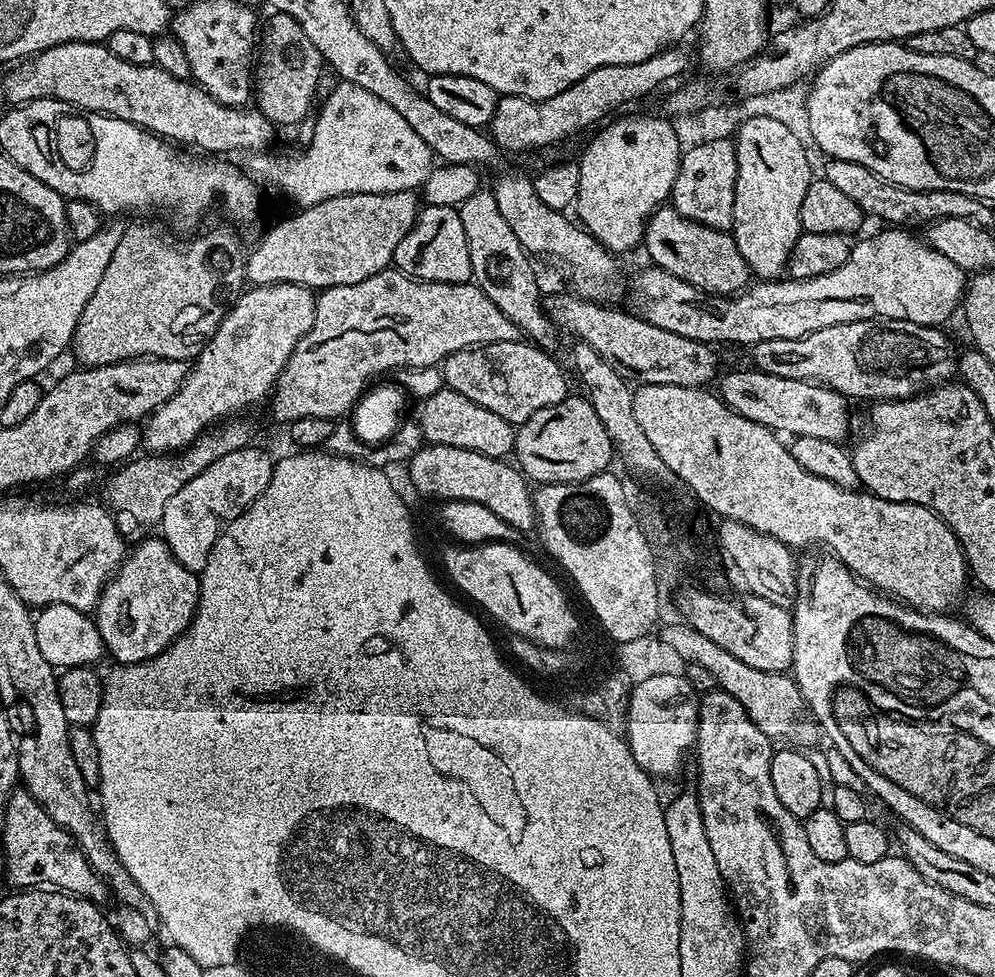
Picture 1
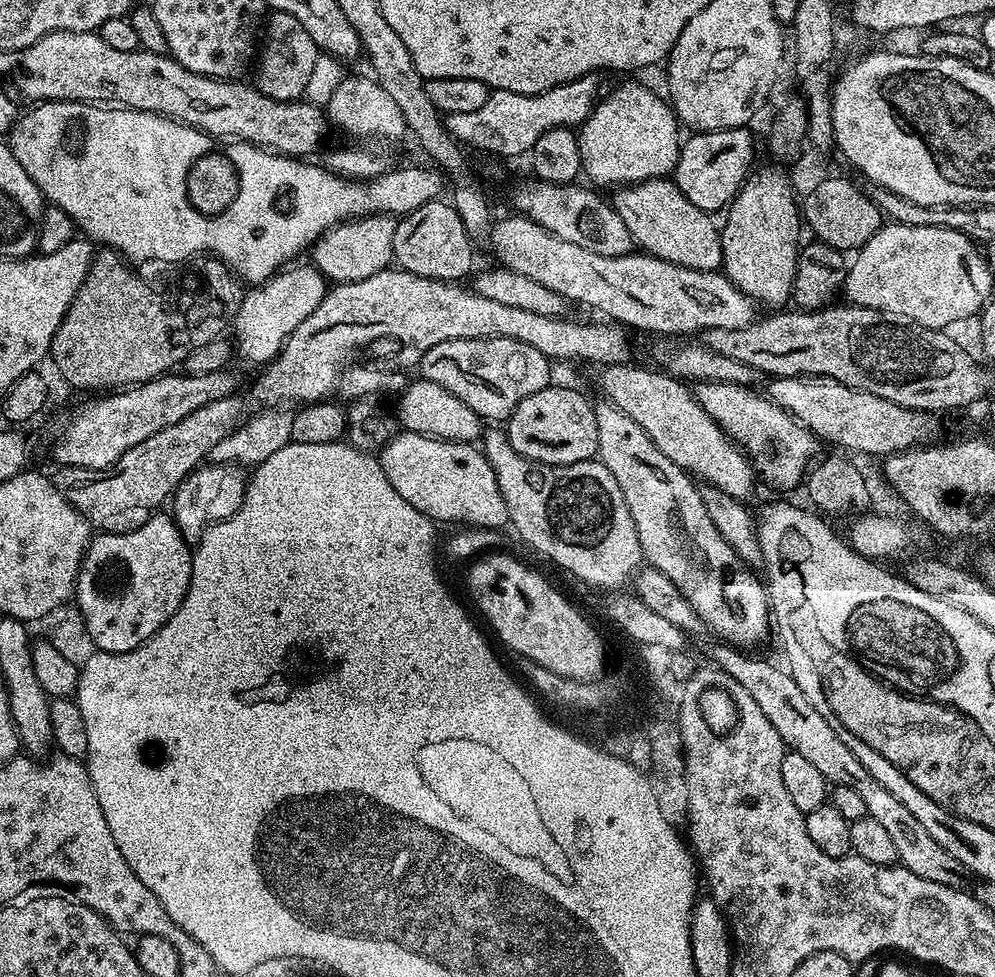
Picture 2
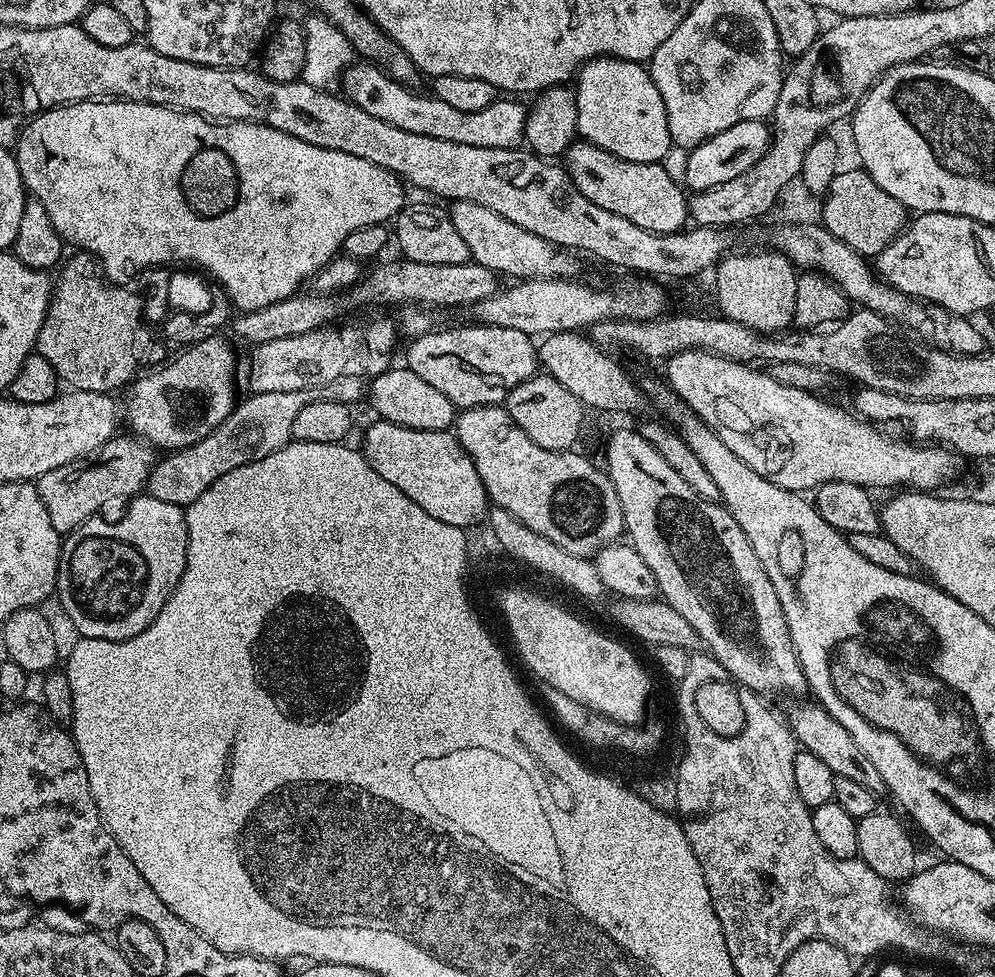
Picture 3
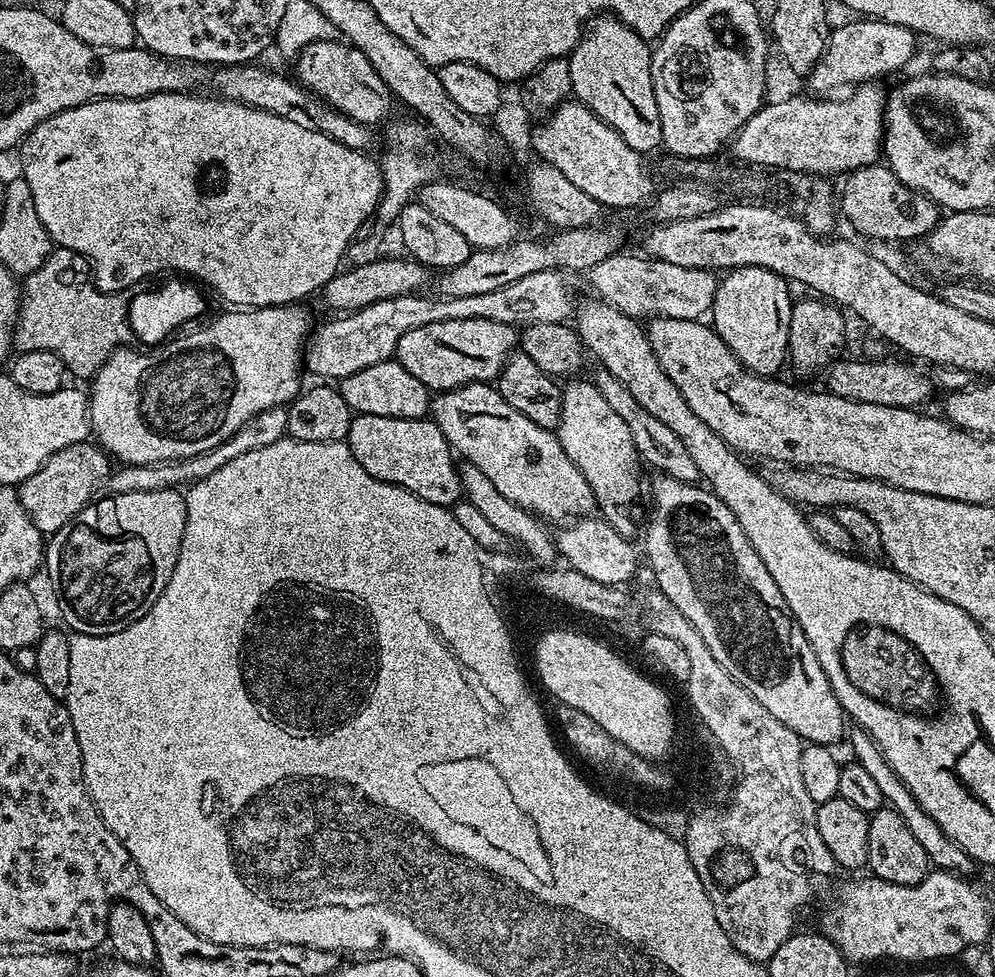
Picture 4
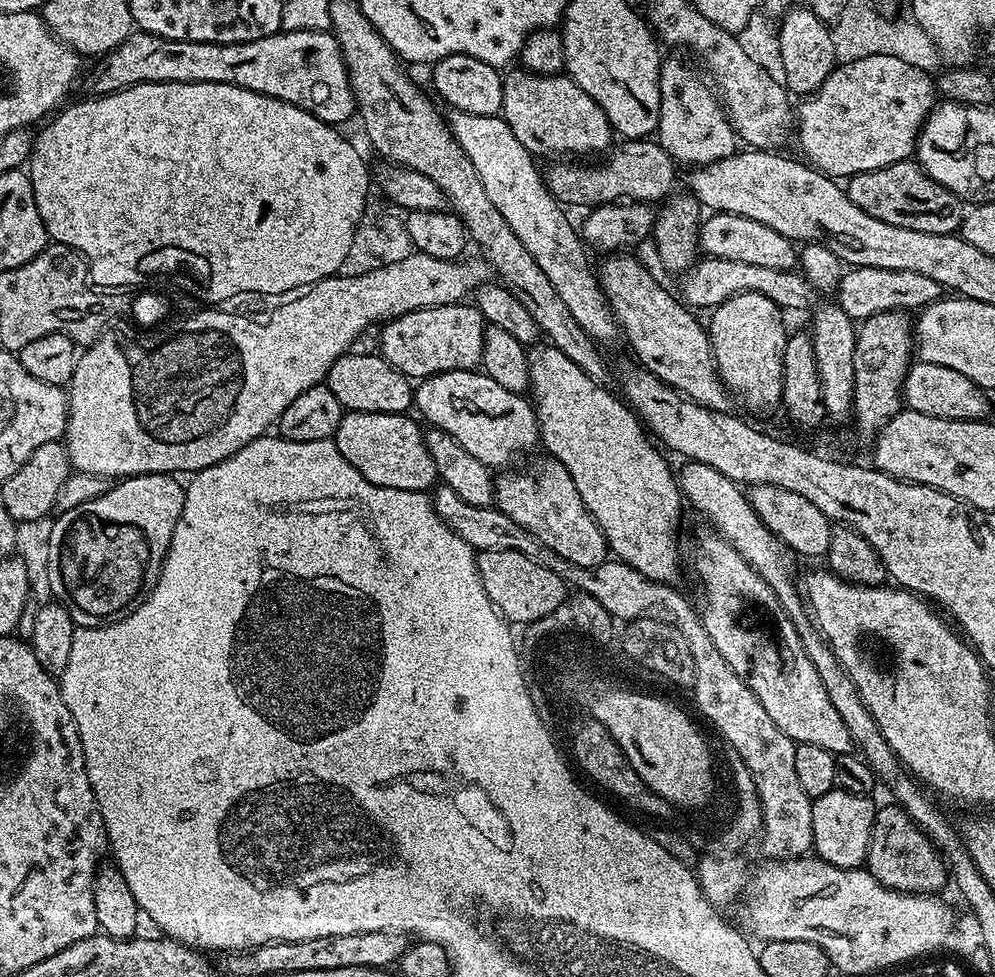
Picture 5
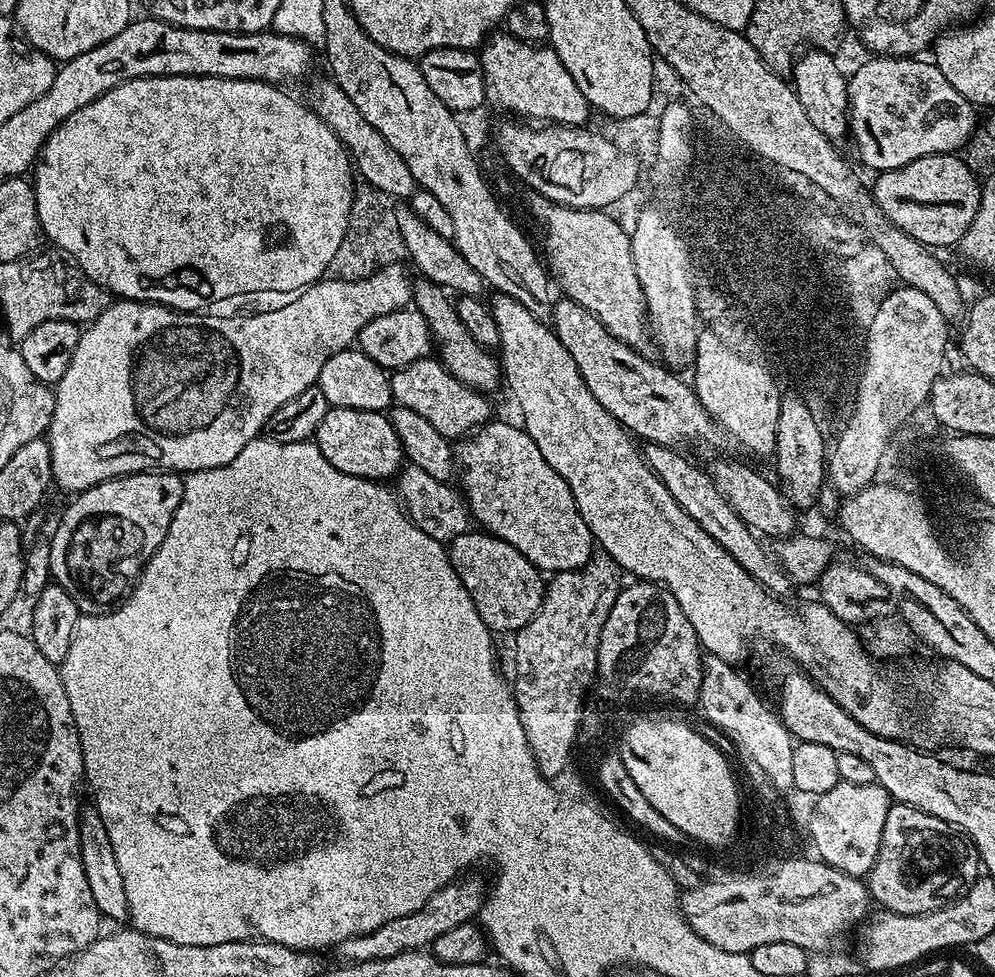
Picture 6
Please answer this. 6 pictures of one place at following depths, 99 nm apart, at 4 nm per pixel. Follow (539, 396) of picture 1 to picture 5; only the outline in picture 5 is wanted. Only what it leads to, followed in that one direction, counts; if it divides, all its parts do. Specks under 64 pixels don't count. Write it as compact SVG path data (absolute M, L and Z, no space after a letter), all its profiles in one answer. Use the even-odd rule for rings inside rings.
M472 302L434 306L394 316L380 332L379 355L413 381L450 370L472 370L480 364L486 321Z

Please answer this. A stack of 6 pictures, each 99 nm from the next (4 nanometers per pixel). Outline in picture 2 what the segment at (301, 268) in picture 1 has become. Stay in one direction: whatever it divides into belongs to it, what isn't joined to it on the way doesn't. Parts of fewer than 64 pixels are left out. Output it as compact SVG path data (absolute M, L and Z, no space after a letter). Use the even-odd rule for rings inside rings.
M382 212L373 216L357 216L354 220L343 220L311 245L311 263L329 282L336 284L362 282L362 278L370 278L393 263L396 221L397 217Z

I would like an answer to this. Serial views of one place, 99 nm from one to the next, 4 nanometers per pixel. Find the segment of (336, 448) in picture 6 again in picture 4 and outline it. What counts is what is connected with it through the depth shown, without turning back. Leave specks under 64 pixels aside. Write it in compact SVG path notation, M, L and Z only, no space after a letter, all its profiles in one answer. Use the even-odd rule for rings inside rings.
M356 414L352 417L346 443L354 458L358 458L358 466L362 466L362 470L366 470L366 474L370 474L375 480L410 490L418 494L418 498L426 498L426 502L434 502L443 508L455 505L461 499L462 489L457 457L446 442L442 430L438 430L438 426L431 418L411 420L410 418L382 418L378 414L365 416Z

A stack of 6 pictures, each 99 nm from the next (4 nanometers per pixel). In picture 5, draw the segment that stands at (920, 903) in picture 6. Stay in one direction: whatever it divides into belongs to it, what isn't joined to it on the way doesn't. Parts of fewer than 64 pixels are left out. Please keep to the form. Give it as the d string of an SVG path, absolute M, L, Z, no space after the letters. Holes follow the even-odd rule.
M895 803L877 807L870 850L866 861L867 872L882 886L895 892L936 894L950 880L948 865L930 837Z

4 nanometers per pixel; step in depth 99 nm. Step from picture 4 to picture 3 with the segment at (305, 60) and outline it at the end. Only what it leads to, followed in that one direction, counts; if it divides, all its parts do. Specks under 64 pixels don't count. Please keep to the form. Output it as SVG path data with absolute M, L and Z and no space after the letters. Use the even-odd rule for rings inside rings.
M353 62L351 66L344 72L342 77L342 89L343 95L349 100L354 106L358 106L366 112L366 114L372 114L374 118L382 118L382 122L390 122L390 126L398 126L402 130L410 130L410 134L426 134L430 138L442 138L446 142L462 142L462 146L486 146L487 148L514 148L517 147L524 139L524 127L526 126L526 118L528 117L528 109L522 103L519 104L519 99L516 98L497 98L493 104L486 106L486 110L454 110L454 106L449 106L448 103L442 102L436 99L431 94L425 94L425 96L419 96L418 93L412 92L411 87L399 84L396 80L392 79L387 72L384 71L383 67L377 66L372 62Z

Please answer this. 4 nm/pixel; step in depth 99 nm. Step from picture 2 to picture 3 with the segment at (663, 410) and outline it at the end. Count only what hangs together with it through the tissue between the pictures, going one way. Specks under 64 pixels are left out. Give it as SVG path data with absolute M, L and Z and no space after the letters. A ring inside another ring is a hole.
M553 332L551 336L543 337L538 344L538 364L547 375L562 382L562 386L566 386L566 390L570 390L570 394L574 394L574 398L578 398L585 409L597 408L600 412L636 412L646 404L641 385L632 381L631 374L612 357L612 354L580 332Z

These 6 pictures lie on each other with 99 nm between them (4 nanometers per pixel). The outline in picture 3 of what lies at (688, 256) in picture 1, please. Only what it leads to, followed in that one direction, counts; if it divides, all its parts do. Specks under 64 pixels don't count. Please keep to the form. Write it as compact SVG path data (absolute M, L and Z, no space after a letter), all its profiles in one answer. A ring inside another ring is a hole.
M581 139L569 146L567 160L566 171L574 186L578 186L578 190L586 194L586 198L590 198L594 206L602 206L602 210L610 210L610 214L619 214L621 218L634 222L634 226L642 226L642 230L662 234L679 232L689 223L688 196L685 189L678 180L676 185L675 178L664 169L663 163L626 162Z

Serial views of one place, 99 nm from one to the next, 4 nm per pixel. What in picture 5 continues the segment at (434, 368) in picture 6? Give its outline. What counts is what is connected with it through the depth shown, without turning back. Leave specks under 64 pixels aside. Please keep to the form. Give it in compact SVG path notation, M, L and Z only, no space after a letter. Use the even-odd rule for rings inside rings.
M450 370L419 381L414 388L414 408L429 420L431 427L446 430L458 446L474 454L490 470L511 465L508 463L519 452L537 447L540 438L535 407L521 393L498 386L482 370Z

